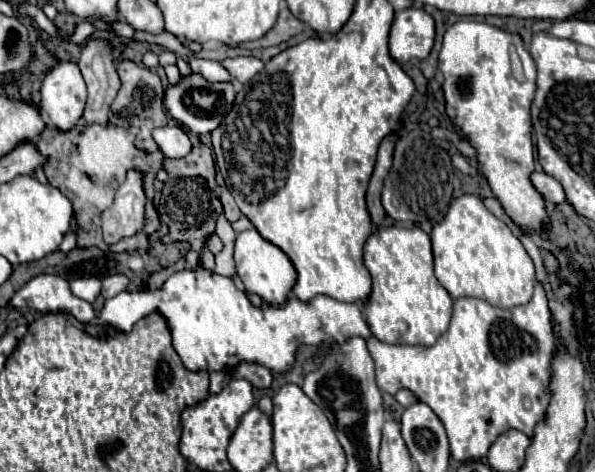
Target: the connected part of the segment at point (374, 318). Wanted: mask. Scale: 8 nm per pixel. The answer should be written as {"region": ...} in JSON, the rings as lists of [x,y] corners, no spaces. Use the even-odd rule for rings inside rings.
{"region":[[[379,227],[375,233],[369,235],[365,241],[365,267],[371,275],[371,293],[363,303],[363,313],[367,325],[375,339],[381,343],[395,343],[395,345],[433,345],[439,335],[447,331],[451,321],[451,307],[453,299],[449,293],[439,285],[433,275],[433,253],[431,253],[431,237],[421,231],[419,227]]]}

